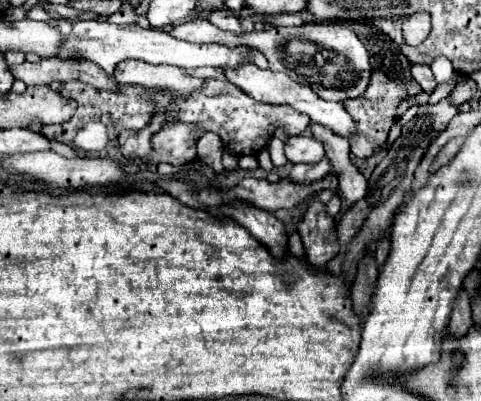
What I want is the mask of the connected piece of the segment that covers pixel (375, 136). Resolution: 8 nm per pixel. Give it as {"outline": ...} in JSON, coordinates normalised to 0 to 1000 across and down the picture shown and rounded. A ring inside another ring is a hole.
{"outline":[[[773,177],[773,197],[769,197],[769,212],[765,212],[761,232],[744,247],[715,252],[723,282],[732,282],[732,292],[740,292],[740,302],[748,302],[748,342],[740,342],[740,352],[732,352],[740,392],[761,397],[761,392],[773,387],[773,377],[786,362],[802,357],[807,327],[811,327],[811,317],[819,312],[819,297],[823,297],[823,267],[840,242],[844,242],[844,217],[840,212],[827,212],[823,202],[802,197],[802,187],[790,182],[790,177]]]}

